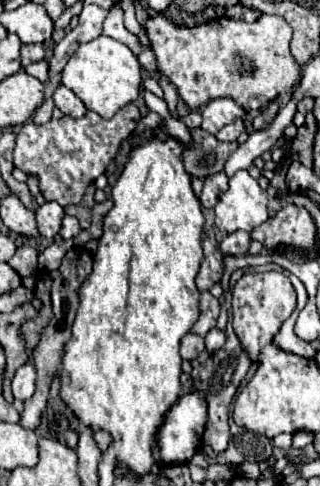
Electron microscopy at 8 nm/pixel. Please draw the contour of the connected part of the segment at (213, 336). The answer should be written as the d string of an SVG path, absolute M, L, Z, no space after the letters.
M212 328L208 334L206 334L206 350L212 354L214 350L220 350L224 346L224 340L226 340L226 334L218 328Z

